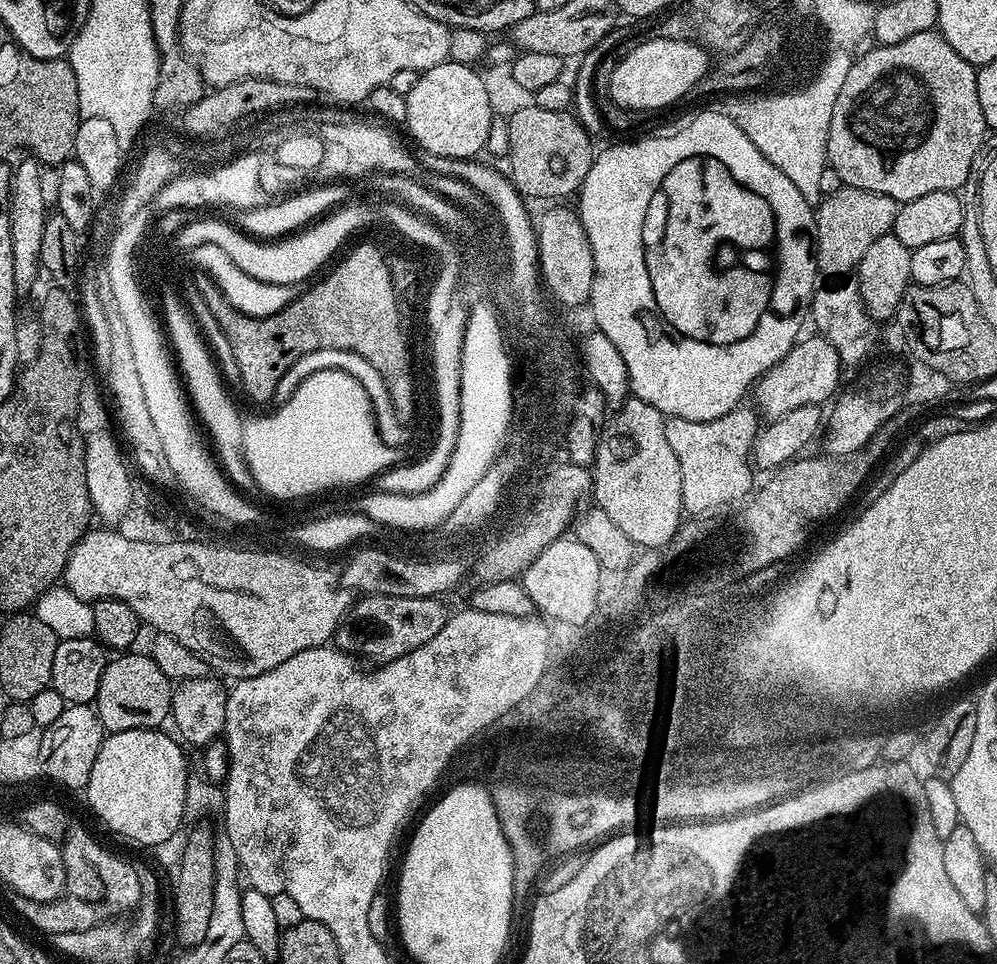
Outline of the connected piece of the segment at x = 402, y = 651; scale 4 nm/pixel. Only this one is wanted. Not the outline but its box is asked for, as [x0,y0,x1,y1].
[335,595,450,665]

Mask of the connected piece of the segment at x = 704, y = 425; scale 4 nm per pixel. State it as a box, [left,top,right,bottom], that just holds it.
[665,407,762,518]

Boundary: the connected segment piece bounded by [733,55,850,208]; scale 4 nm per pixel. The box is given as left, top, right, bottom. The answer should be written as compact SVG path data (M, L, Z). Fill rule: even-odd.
M833 56L818 80L794 88L788 96L767 95L755 97L753 104L734 114L736 125L756 146L760 153L777 166L786 178L802 193L813 208L823 200L821 190L822 173L828 166L828 140L830 119L833 118L834 103L846 82L850 65L846 58Z

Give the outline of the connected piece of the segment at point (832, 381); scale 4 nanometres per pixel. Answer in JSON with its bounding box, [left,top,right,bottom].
[751,335,842,421]

